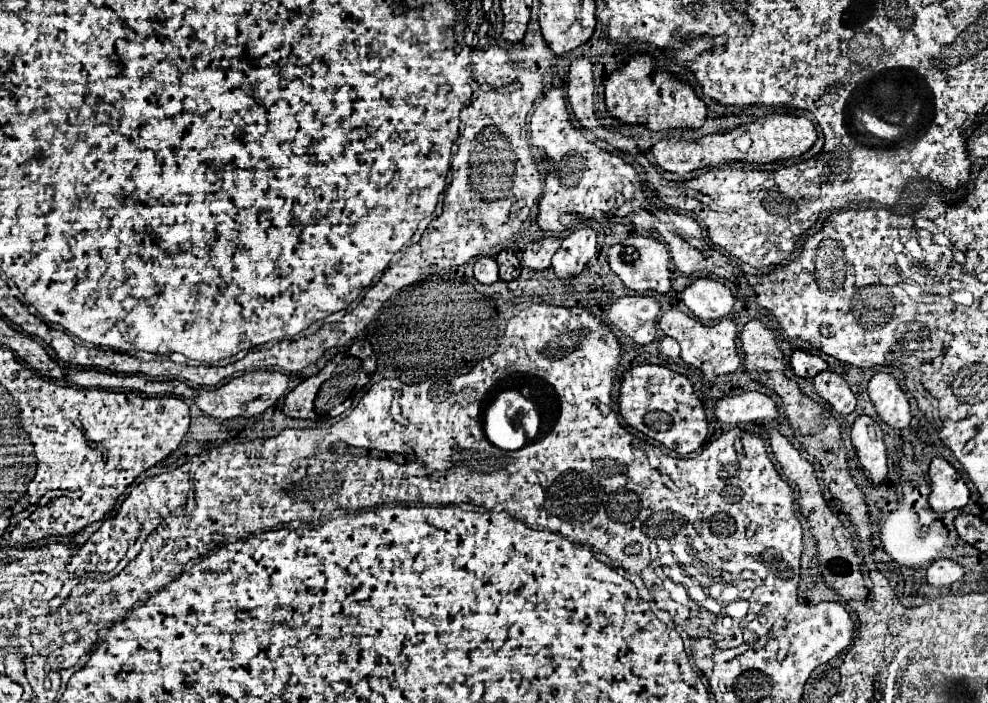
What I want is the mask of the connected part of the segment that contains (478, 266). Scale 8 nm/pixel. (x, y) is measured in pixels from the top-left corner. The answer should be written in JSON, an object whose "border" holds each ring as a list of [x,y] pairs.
{"border":[[[480,257],[474,263],[474,277],[484,283],[484,285],[492,285],[498,281],[498,265],[494,259],[490,257]]]}

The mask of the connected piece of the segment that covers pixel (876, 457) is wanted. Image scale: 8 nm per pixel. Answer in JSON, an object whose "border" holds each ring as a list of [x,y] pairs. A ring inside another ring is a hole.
{"border":[[[866,415],[858,417],[852,425],[852,445],[856,453],[856,465],[866,475],[866,479],[874,487],[884,483],[888,467],[882,429],[878,427],[878,423]]]}

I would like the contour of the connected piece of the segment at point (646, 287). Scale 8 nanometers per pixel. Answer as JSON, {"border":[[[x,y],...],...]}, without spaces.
{"border":[[[628,237],[624,243],[610,247],[608,263],[612,271],[622,279],[622,283],[636,293],[646,293],[646,291],[670,293],[672,291],[670,269],[668,269],[670,255],[666,247],[652,237]]]}

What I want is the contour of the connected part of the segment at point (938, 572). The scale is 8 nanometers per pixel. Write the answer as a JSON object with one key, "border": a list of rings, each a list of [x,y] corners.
{"border":[[[934,561],[928,569],[926,569],[926,581],[932,587],[950,587],[954,581],[958,581],[962,577],[964,569],[960,569],[960,565],[952,563],[952,561]]]}

